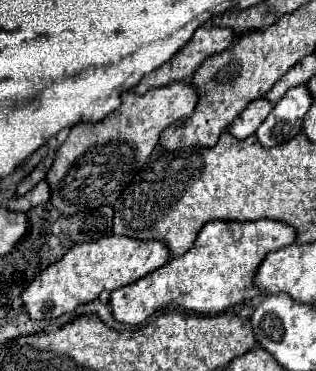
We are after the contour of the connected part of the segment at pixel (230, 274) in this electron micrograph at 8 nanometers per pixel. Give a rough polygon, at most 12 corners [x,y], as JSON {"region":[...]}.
{"region":[[211,220],[193,248],[111,292],[141,324],[159,308],[223,312],[261,296],[253,274],[297,230]]}

